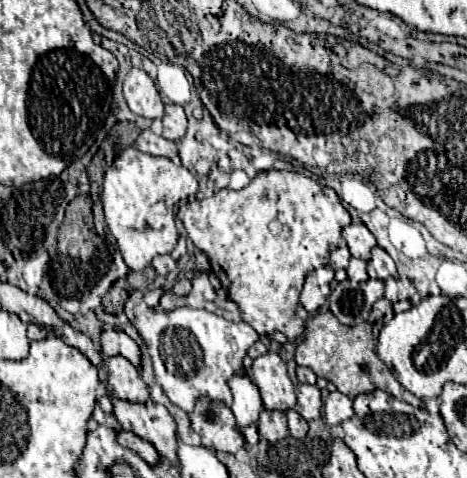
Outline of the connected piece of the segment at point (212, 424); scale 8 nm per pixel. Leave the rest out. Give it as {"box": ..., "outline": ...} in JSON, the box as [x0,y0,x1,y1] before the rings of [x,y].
{"box":[189,398,245,454],"outline":[[[201,398],[189,418],[191,428],[201,436],[205,448],[235,454],[245,446],[243,436],[235,430],[237,424],[227,406],[219,406],[215,402],[207,402],[207,398]]]}

